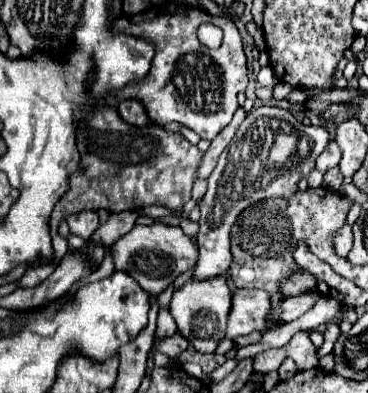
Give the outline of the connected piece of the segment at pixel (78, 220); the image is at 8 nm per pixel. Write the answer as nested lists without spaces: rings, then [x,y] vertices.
[[[80,211],[80,213],[68,215],[66,223],[68,223],[72,235],[78,235],[82,239],[90,239],[90,235],[98,227],[98,213],[94,213],[94,211]]]

